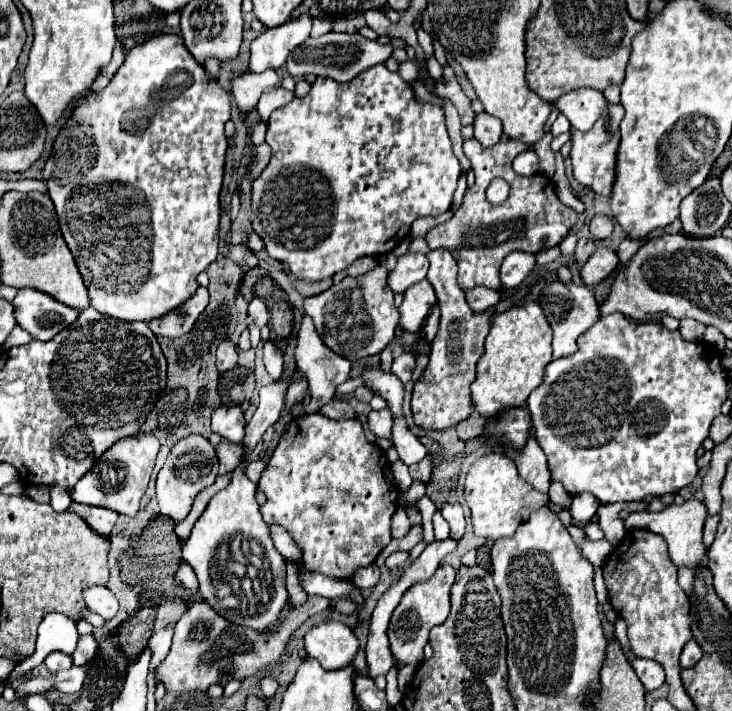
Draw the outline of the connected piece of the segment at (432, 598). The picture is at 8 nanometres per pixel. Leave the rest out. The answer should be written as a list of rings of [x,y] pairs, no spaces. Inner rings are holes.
[[[439,566],[429,580],[417,582],[409,590],[405,590],[399,606],[391,616],[391,626],[389,626],[391,652],[399,664],[411,664],[417,668],[425,660],[423,648],[429,642],[429,630],[435,624],[441,624],[449,614],[449,590],[455,582],[455,574],[457,572],[451,566]]]

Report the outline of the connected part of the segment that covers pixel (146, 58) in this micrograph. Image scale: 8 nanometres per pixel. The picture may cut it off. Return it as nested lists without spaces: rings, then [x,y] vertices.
[[[175,34],[155,36],[139,46],[133,46],[127,52],[123,66],[117,70],[113,80],[101,92],[89,92],[83,104],[79,104],[73,116],[65,122],[61,134],[53,144],[53,152],[43,168],[43,178],[49,188],[49,196],[55,204],[61,234],[77,262],[77,268],[83,276],[83,282],[89,290],[91,306],[111,318],[127,320],[127,322],[151,322],[169,314],[171,310],[179,308],[191,294],[197,290],[197,274],[203,272],[215,258],[219,246],[219,192],[223,182],[223,164],[225,164],[225,150],[227,150],[227,136],[223,132],[225,122],[231,116],[231,104],[227,92],[213,80],[207,78],[207,72],[183,46],[183,40]]]

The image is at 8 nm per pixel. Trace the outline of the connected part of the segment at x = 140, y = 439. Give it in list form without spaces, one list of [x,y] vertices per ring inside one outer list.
[[[139,434],[135,438],[117,442],[111,446],[111,450],[107,450],[107,454],[103,454],[103,458],[99,458],[99,462],[95,462],[95,470],[91,470],[91,474],[85,474],[85,478],[75,484],[75,490],[71,490],[73,502],[103,506],[125,516],[135,516],[139,512],[139,500],[147,490],[157,452],[159,440],[155,436]]]

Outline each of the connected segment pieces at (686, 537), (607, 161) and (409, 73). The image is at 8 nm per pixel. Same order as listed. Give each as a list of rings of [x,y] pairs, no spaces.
[[[685,500],[685,504],[677,506],[677,504],[671,504],[667,510],[663,512],[631,512],[627,518],[625,518],[625,528],[627,530],[651,530],[651,532],[659,532],[667,546],[669,546],[669,558],[671,562],[681,568],[691,568],[693,572],[697,572],[699,568],[707,566],[707,548],[701,540],[701,532],[703,532],[703,522],[707,518],[707,510],[705,506],[701,504],[701,500]]]
[[[611,104],[609,112],[601,116],[595,126],[589,132],[575,132],[571,136],[573,148],[571,148],[571,164],[573,164],[573,176],[579,184],[591,188],[597,194],[609,196],[611,194],[611,182],[615,178],[615,150],[619,146],[619,124],[623,120],[623,106]]]
[[[403,62],[403,64],[399,64],[399,70],[397,70],[397,74],[405,80],[405,82],[413,82],[415,78],[417,78],[417,70],[415,70],[415,64],[413,62]]]

